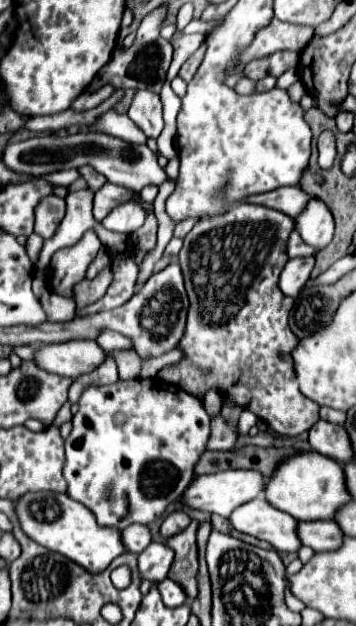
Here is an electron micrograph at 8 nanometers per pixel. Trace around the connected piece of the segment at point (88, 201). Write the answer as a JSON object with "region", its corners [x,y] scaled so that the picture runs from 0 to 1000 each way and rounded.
{"region":[[[216,304],[199,307],[183,323],[188,323],[188,342],[171,355],[171,361],[160,364],[160,377],[149,377],[149,383],[126,383],[110,419],[104,419],[104,431],[132,425],[143,409],[183,393],[205,393],[216,390],[216,383],[228,383],[239,367],[267,367],[278,361],[278,355],[261,348],[256,342],[256,329],[261,329],[261,304]]]}

